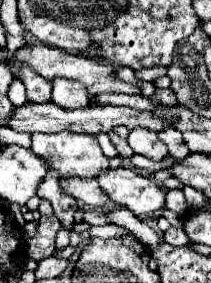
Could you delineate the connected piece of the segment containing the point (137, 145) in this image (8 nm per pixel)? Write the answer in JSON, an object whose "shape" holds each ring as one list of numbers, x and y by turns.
{"shape":[[135,127,135,129,131,129,127,141,129,141,129,145,131,145,131,149,133,149,135,153,145,155,145,157,149,157,151,161,159,161,159,159,163,159,163,157,169,153,167,147,165,147,165,143,161,143,161,141,157,139,157,135,155,135,153,131,145,129,145,127]]}

